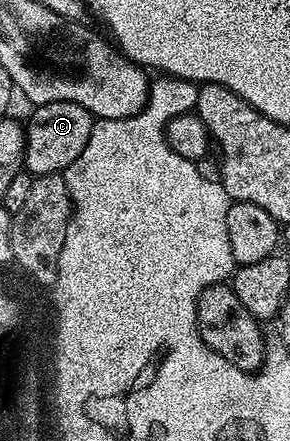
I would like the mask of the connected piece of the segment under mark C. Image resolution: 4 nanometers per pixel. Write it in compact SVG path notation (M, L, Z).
M53 102L34 106L31 118L25 121L27 151L23 155L26 172L40 177L50 173L63 173L85 150L93 124L93 116L85 107L73 102Z

